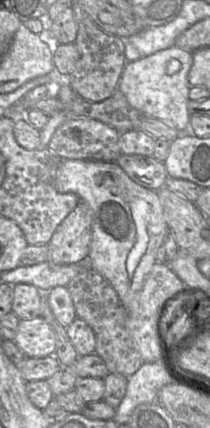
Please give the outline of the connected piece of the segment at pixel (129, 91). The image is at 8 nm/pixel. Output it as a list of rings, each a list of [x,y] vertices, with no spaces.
[[[177,46],[157,51],[149,56],[127,62],[121,74],[118,89],[141,115],[160,119],[171,124],[180,133],[185,133],[189,131],[191,117],[187,106],[191,87],[188,74],[192,62],[192,52]]]

